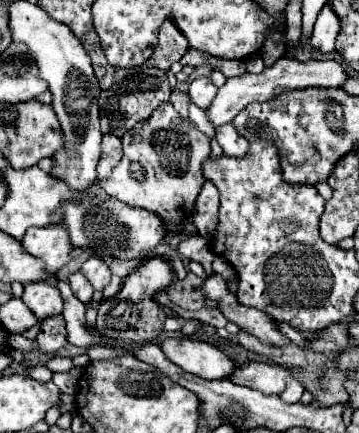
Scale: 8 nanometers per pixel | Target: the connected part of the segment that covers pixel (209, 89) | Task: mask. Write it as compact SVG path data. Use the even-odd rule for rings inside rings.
M199 77L199 79L191 81L191 85L189 85L189 97L191 97L191 101L197 107L201 107L203 111L207 109L207 105L213 103L215 95L217 95L217 87L213 85L213 81L209 77Z

